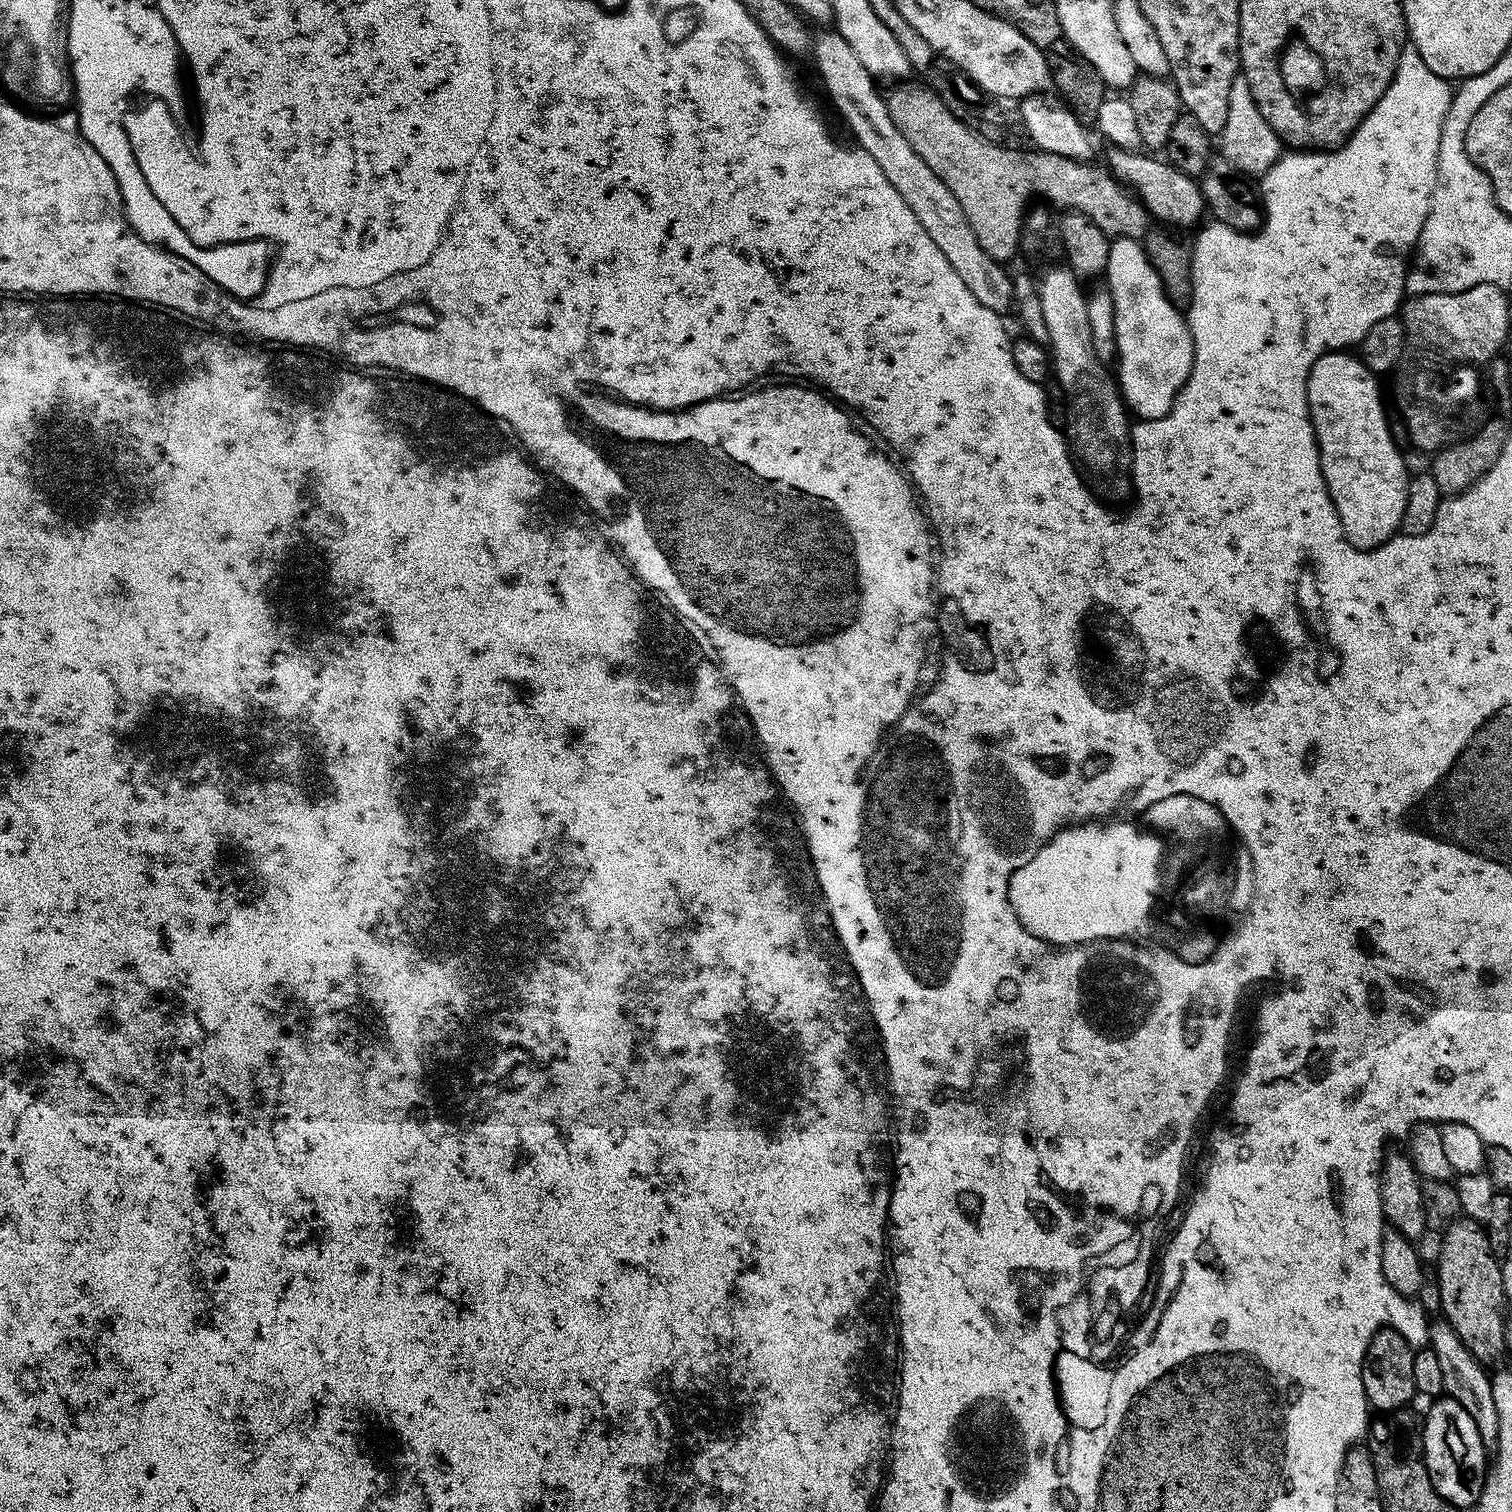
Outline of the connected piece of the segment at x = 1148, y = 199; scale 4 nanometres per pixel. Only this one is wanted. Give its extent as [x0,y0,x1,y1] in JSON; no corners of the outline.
[1104,145,1206,230]

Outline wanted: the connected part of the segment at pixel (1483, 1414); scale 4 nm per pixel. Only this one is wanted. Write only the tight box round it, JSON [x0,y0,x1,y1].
[1428,1322,1498,1445]

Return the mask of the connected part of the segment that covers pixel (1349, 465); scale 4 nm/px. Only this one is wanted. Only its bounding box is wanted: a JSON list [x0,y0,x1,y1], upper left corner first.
[1308,350,1410,552]

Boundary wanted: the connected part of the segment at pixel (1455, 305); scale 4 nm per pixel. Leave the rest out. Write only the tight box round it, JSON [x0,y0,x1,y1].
[1402,284,1508,365]

